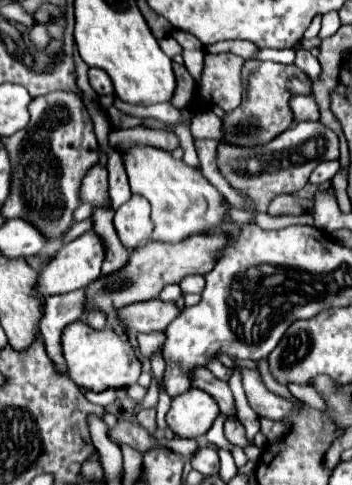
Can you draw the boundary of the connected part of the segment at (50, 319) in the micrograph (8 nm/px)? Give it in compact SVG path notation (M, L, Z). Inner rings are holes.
M67 292L45 298L45 316L41 320L41 334L45 340L47 356L59 374L67 374L67 364L61 352L61 332L67 324L81 318L81 304L85 304L85 292Z

